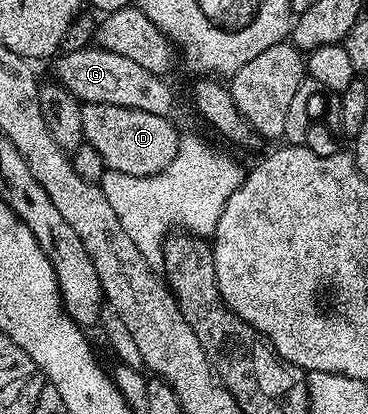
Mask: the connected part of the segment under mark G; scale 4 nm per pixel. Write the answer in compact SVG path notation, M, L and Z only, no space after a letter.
M90 47L83 51L62 52L56 61L56 84L71 91L71 95L86 105L99 103L131 107L135 111L151 111L151 115L159 115L174 123L180 122L181 105L172 87L165 82L166 78L139 67L139 63L123 55L115 55L115 51Z

